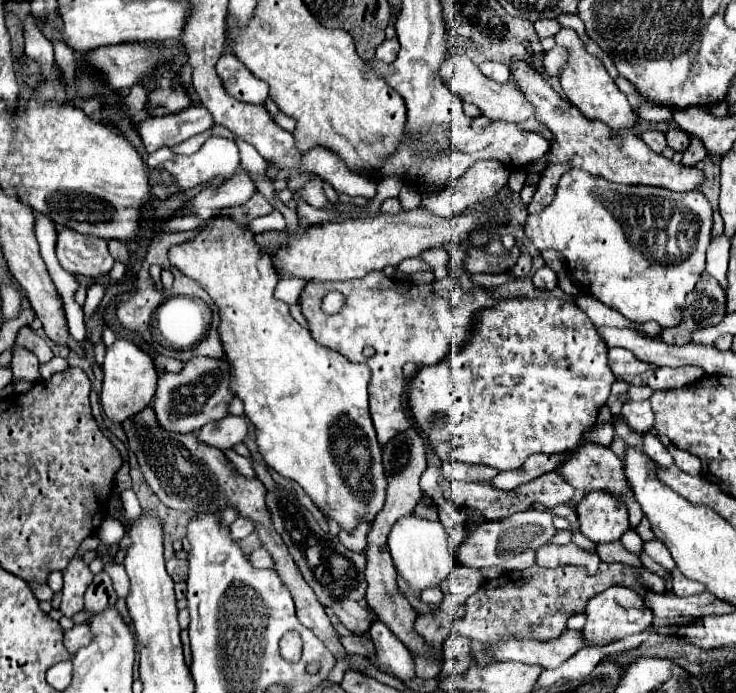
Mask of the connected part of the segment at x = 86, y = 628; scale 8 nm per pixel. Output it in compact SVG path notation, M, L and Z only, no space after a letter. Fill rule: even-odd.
M81 623L75 625L73 629L65 631L65 647L67 651L73 655L77 649L89 645L89 641L93 641L93 633L91 633L91 623Z

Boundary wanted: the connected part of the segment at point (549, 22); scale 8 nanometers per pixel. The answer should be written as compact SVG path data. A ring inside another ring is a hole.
M539 19L539 21L535 21L535 33L539 37L553 37L553 35L557 35L557 31L561 31L561 23L557 19Z

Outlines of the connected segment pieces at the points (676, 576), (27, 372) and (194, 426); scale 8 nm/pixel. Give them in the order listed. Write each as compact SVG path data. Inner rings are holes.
M677 567L671 571L671 577L673 577L673 595L677 595L677 597L687 597L687 595L705 591L705 585L697 583L697 581L689 581L683 573L679 573Z
M17 343L11 347L13 359L11 359L11 369L13 369L13 381L25 379L35 383L39 379L39 361L29 353L25 347L19 347Z
M191 357L183 371L179 373L163 373L157 383L155 393L155 413L161 427L175 433L189 433L201 429L205 423L219 421L229 415L227 407L233 399L231 391L231 365L223 359L213 357Z

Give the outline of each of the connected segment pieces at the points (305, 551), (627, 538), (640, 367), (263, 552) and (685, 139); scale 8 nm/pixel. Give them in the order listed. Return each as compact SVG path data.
M279 487L273 493L267 493L267 507L273 513L275 531L283 537L291 557L295 559L305 581L315 591L317 599L325 607L329 607L347 629L351 629L355 635L365 635L369 631L369 625L375 619L375 615L371 613L365 601L365 589L367 589L365 575L363 575L365 555L349 551L347 547L341 545L337 537L333 537L331 533L325 533L317 525L313 515L285 487Z
M625 531L625 535L621 537L621 543L629 549L629 551L633 551L633 553L641 553L641 545L643 545L643 541L635 535L635 531Z
M609 349L609 367L617 377L637 377L643 371L655 369L655 365L645 365L645 361L637 361L627 349Z
M257 549L249 555L249 561L255 565L255 567L273 567L273 557L269 557L269 551L267 549Z
M669 125L669 129L665 131L665 137L667 137L667 145L673 151L685 151L689 145L689 135L675 125Z

